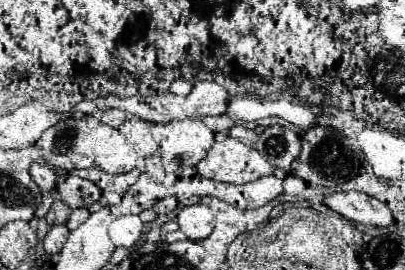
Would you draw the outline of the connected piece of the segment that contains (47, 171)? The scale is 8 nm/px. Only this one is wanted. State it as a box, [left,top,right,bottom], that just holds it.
[29,162,55,192]

